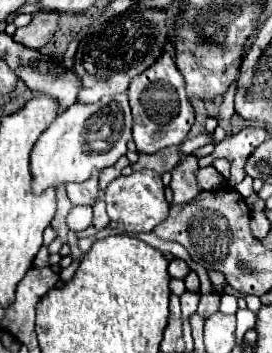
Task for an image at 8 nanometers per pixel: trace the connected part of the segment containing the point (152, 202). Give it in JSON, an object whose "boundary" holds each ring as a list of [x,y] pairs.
{"boundary":[[[141,170],[141,172],[133,172],[131,176],[115,178],[105,188],[105,204],[107,204],[109,218],[117,222],[121,228],[125,228],[125,232],[129,234],[151,232],[169,214],[169,204],[163,194],[161,176],[153,170]]]}

